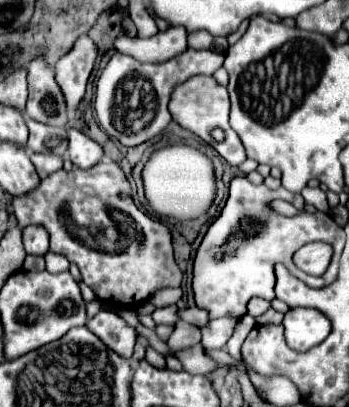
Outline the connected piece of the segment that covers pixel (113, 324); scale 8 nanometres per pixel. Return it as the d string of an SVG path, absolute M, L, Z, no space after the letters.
M101 311L87 323L89 331L95 333L111 351L131 359L137 341L137 331L117 313Z

